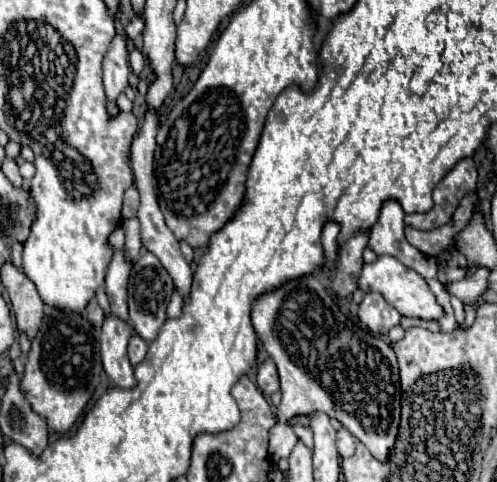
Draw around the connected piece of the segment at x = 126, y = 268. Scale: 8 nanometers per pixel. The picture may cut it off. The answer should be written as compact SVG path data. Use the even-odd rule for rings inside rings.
M115 251L109 269L107 269L107 277L105 277L105 291L109 295L109 303L111 303L111 313L127 319L127 281L129 281L129 273L131 273L131 263L125 257L125 251Z

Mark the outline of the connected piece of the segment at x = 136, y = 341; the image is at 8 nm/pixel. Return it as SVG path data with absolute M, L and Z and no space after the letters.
M133 333L131 341L129 341L129 359L131 359L131 365L139 365L143 361L145 353L147 353L147 343L137 333Z

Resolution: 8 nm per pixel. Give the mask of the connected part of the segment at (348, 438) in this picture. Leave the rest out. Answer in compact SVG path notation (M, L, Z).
M345 427L337 431L337 449L341 457L351 457L355 453L355 437Z

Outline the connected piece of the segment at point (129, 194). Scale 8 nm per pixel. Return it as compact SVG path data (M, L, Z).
M129 187L125 191L125 201L123 201L123 219L135 217L137 215L137 205L139 205L139 193L135 187Z

